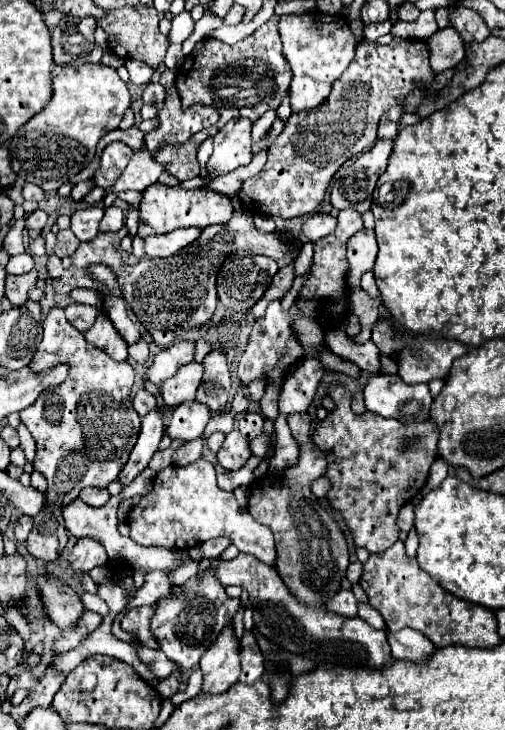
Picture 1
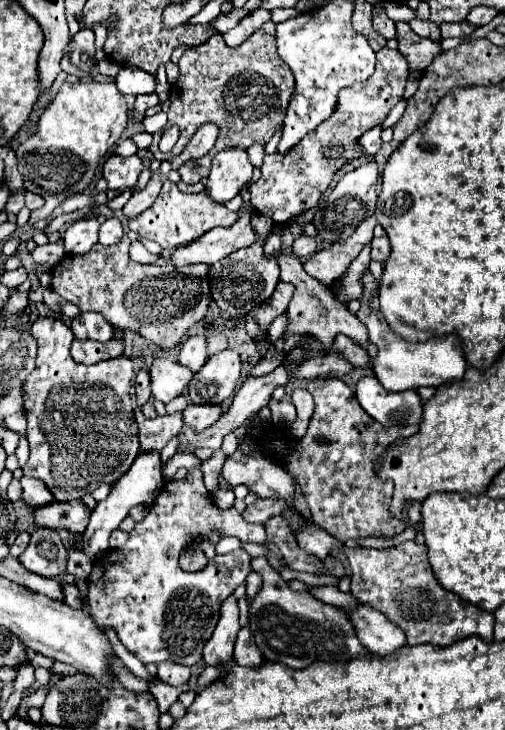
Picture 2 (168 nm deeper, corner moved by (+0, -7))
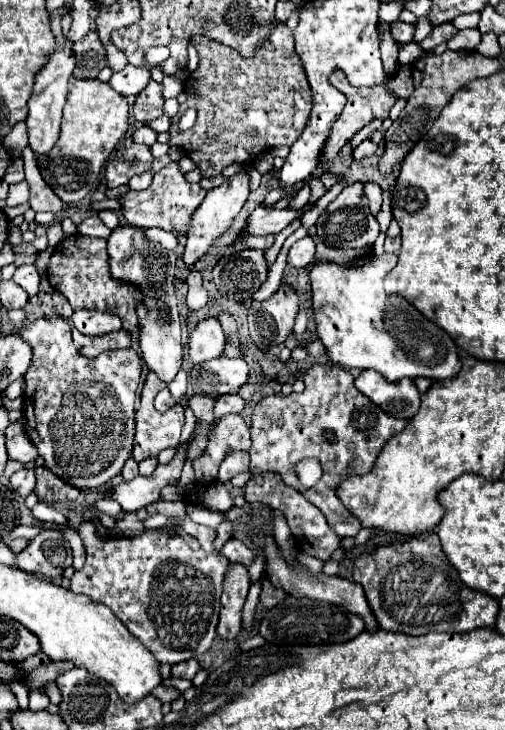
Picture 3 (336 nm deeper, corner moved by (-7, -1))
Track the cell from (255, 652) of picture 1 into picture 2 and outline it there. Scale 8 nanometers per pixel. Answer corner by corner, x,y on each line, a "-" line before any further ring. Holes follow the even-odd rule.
242,627
238,633
236,647
234,647
234,661
244,667
258,667
264,661
262,653
258,651
258,647
254,643
252,631
248,627

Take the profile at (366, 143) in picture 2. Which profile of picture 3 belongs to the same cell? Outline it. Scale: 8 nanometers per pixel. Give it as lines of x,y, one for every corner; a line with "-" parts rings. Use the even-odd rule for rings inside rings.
365,139
357,149
355,149
355,159
357,161
361,161
361,159
369,159
369,157
373,157
375,153
377,153
377,143
373,143
371,139

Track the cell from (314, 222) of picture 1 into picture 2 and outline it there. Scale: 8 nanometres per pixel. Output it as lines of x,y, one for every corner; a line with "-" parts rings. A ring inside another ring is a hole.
308,235
298,237
292,245
292,255
296,255
298,259
308,259
314,253
316,253
316,239
312,239

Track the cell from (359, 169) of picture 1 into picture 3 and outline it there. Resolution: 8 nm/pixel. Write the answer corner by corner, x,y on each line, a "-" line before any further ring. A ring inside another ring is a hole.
355,181
355,183
347,185
337,195
337,199
333,203
329,203
329,207
317,219
317,223
315,223
317,235
323,239
323,243
327,247
363,247
363,245
375,243
375,239
379,235
379,223
365,209
369,205
369,199
363,193
363,189
365,189
365,185
361,181

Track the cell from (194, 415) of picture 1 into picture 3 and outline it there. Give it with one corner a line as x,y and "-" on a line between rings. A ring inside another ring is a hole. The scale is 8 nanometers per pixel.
221,395
219,399
215,399
213,417
219,419
219,417
223,417
223,415
241,413
243,407
245,407
245,401
243,401
239,395

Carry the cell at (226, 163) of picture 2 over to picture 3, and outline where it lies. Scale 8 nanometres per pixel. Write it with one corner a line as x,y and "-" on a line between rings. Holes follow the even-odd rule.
239,171
237,175
223,181
219,187
213,187
207,191
207,197
199,205
199,211
195,211
195,215
191,217
191,231
187,233
187,245
183,253
183,259
187,265
195,263
203,253
207,253
211,241
217,239
231,225
231,221
241,211
247,197
249,197
249,173
247,171

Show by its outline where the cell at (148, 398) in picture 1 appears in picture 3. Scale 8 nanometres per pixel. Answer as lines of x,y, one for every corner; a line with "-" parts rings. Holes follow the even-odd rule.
161,389
161,391
157,393
157,397
155,397
155,409
163,413
163,411
167,411
171,405
173,405
173,399
171,399
169,389

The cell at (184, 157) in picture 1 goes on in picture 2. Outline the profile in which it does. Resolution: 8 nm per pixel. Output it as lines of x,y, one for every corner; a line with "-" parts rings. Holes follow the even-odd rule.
272,21
264,23
238,49
228,47
222,35
216,33
208,41
196,47
188,47
180,57
178,61
180,77
174,89
170,89
170,109
168,109
168,125
180,127
180,139
170,153
160,153
158,149
160,137
154,135
154,143
150,145
154,157
158,161
166,161
180,155
186,143
196,133
196,129
204,123
214,123
220,129
218,139
210,149
210,153
206,153
200,159
190,159
178,169
184,183
198,183
204,177
208,177
216,153
228,147
248,149
254,143
266,145
270,137
278,129
282,129
284,113
294,93
294,75
288,69
288,65
284,65
284,61
276,51
274,27
276,25

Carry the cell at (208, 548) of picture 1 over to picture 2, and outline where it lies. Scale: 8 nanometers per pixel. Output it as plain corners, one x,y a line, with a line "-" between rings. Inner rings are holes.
222,537
216,545
216,553
230,553
234,549
240,549
242,543
236,537

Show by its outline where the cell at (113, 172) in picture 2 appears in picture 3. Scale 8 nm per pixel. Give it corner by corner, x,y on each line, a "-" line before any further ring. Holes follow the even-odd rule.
125,139
111,161
105,167
107,187
125,185
135,173
143,173
151,167
151,151
147,145
137,145
133,139

